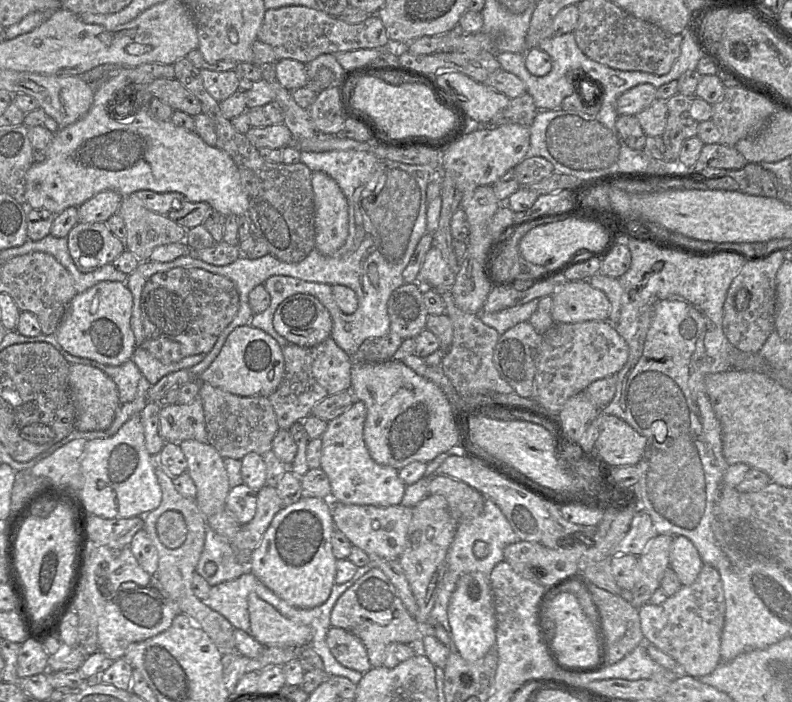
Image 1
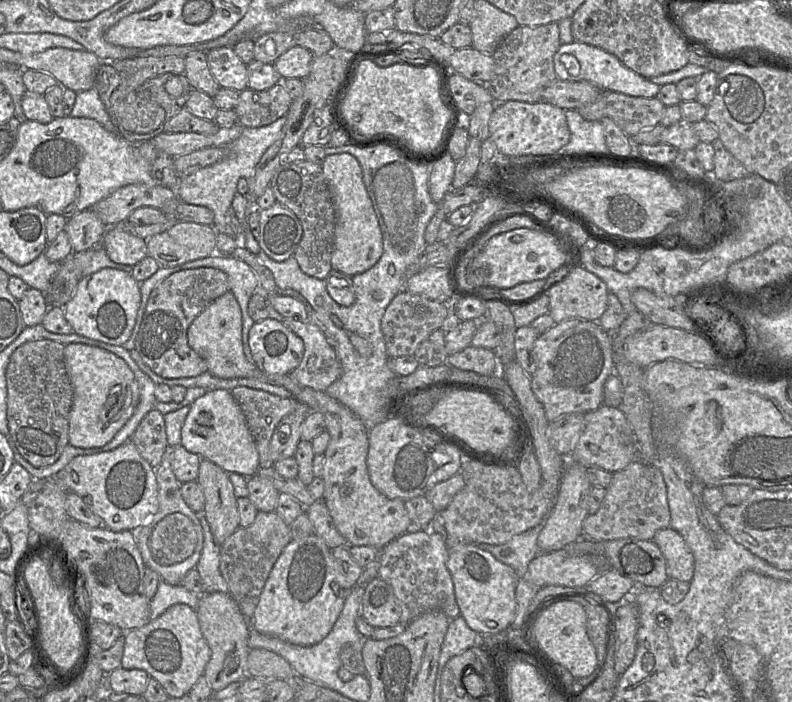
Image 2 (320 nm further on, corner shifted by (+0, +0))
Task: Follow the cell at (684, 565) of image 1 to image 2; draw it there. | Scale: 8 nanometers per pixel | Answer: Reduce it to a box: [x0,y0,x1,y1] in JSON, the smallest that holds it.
[652,527,694,582]

